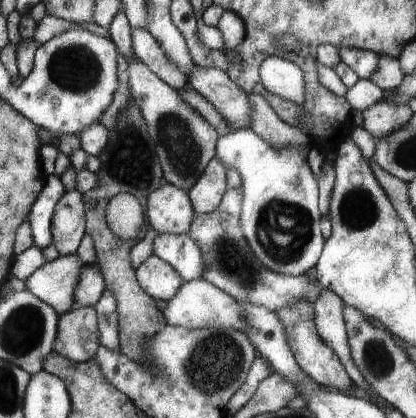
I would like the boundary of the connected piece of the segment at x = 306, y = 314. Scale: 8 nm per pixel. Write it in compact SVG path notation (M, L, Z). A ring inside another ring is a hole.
M301 301L300 303L279 309L276 312L281 316L283 323L286 324L287 339L301 368L320 385L330 389L337 389L342 393L350 393L356 384L350 379L332 348L324 344L318 337L314 303Z

